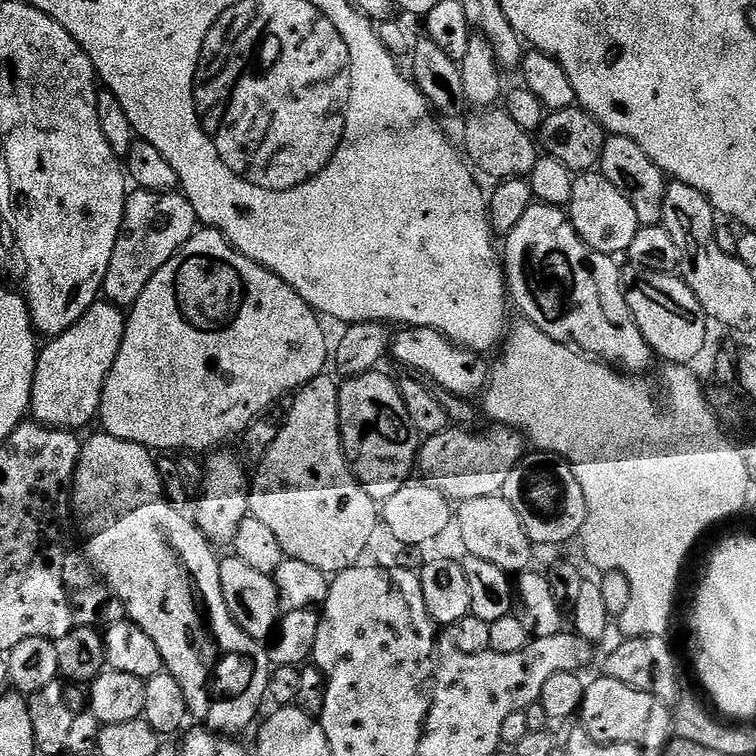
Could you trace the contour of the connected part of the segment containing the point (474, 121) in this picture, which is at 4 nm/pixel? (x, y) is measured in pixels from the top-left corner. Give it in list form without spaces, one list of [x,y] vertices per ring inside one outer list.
[[[504,106],[482,108],[471,114],[472,117],[469,115],[463,121],[465,124],[462,148],[467,159],[481,173],[484,171],[486,175],[493,176],[493,181],[496,182],[528,178],[538,159],[538,144],[533,133],[518,126],[518,123],[510,118],[510,114],[507,113]]]

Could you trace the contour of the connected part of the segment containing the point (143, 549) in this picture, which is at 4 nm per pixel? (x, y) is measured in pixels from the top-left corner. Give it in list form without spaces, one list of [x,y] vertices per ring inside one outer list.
[[[97,434],[82,444],[80,461],[76,467],[76,483],[72,485],[72,511],[75,523],[84,532],[89,532],[88,548],[86,547],[86,559],[96,569],[97,576],[107,584],[108,589],[122,602],[124,614],[132,623],[137,624],[142,630],[146,630],[146,638],[158,646],[158,654],[162,654],[162,662],[165,669],[178,678],[178,686],[182,686],[182,694],[186,694],[188,710],[193,721],[199,722],[209,732],[219,732],[229,738],[239,737],[239,732],[244,732],[252,723],[257,723],[261,715],[260,707],[264,700],[269,699],[268,683],[272,677],[272,657],[269,649],[261,641],[250,638],[234,622],[230,610],[226,610],[226,598],[222,598],[222,578],[220,577],[220,560],[215,556],[213,545],[202,534],[202,530],[196,524],[191,515],[183,516],[181,509],[165,498],[164,484],[160,481],[160,471],[156,469],[156,460],[149,449],[134,442],[126,442],[122,438],[114,438],[107,434]]]

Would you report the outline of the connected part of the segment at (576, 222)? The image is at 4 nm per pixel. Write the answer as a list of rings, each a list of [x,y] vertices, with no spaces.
[[[599,170],[581,172],[575,177],[566,211],[582,242],[611,257],[615,257],[616,252],[627,253],[630,242],[634,242],[634,234],[642,227],[638,214],[634,214],[634,206],[630,206],[630,198],[626,198],[626,194]]]

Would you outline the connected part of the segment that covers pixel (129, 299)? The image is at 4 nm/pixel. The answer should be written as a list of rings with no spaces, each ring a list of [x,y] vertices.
[[[145,188],[133,191],[124,201],[124,221],[118,234],[118,242],[114,242],[114,254],[110,258],[110,266],[106,266],[106,278],[102,289],[103,295],[121,308],[131,309],[132,303],[146,290],[150,278],[178,254],[180,247],[198,230],[198,221],[194,214],[194,206],[179,191],[151,192]]]

